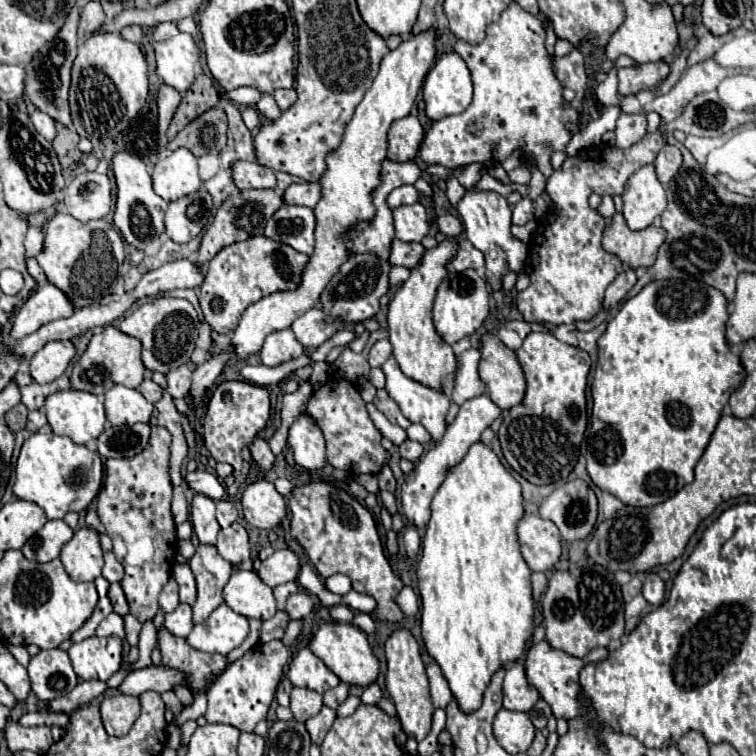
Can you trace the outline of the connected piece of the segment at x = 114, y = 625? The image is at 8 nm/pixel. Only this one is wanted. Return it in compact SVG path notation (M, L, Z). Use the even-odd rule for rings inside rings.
M111 612L95 630L95 636L105 638L105 636L119 636L125 638L125 630L123 630L123 618L115 616L115 612Z

